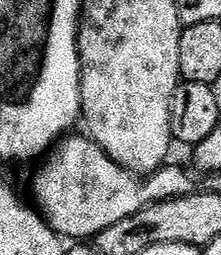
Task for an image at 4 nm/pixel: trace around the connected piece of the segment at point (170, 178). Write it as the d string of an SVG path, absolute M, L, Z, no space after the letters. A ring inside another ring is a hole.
M72 134L61 139L47 153L46 159L43 161L45 164L37 170L36 177L32 180L32 192L36 195L37 205L35 204L35 207L39 209L51 228L60 233L61 237L94 238L102 230L114 226L114 222L122 222L122 218L138 214L142 209L149 208L151 204L172 200L176 196L189 196L194 191L191 178L180 168L165 166L152 173L151 176L141 179L115 164L87 135L76 135Z

